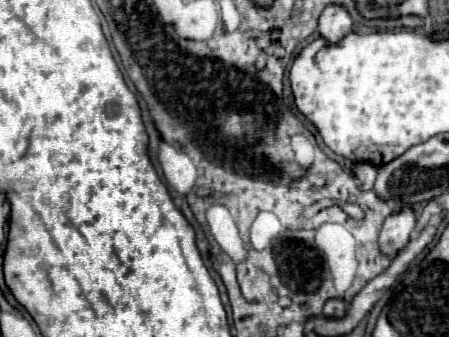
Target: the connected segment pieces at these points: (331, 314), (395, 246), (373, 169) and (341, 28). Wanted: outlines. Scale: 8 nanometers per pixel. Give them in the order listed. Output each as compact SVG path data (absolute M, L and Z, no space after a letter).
M337 298L329 300L325 304L325 308L323 308L323 316L327 316L327 318L343 318L345 312L347 312L345 302L343 300L337 300Z
M403 208L397 214L391 214L379 234L379 250L385 256L393 256L403 250L415 228L415 214L411 208Z
M359 162L353 166L353 178L359 182L361 190L371 190L377 178L377 166L371 162Z
M327 6L321 16L319 16L319 26L317 32L331 44L335 44L337 40L341 40L343 36L347 36L351 32L353 20L349 18L347 10L343 10L341 6Z

